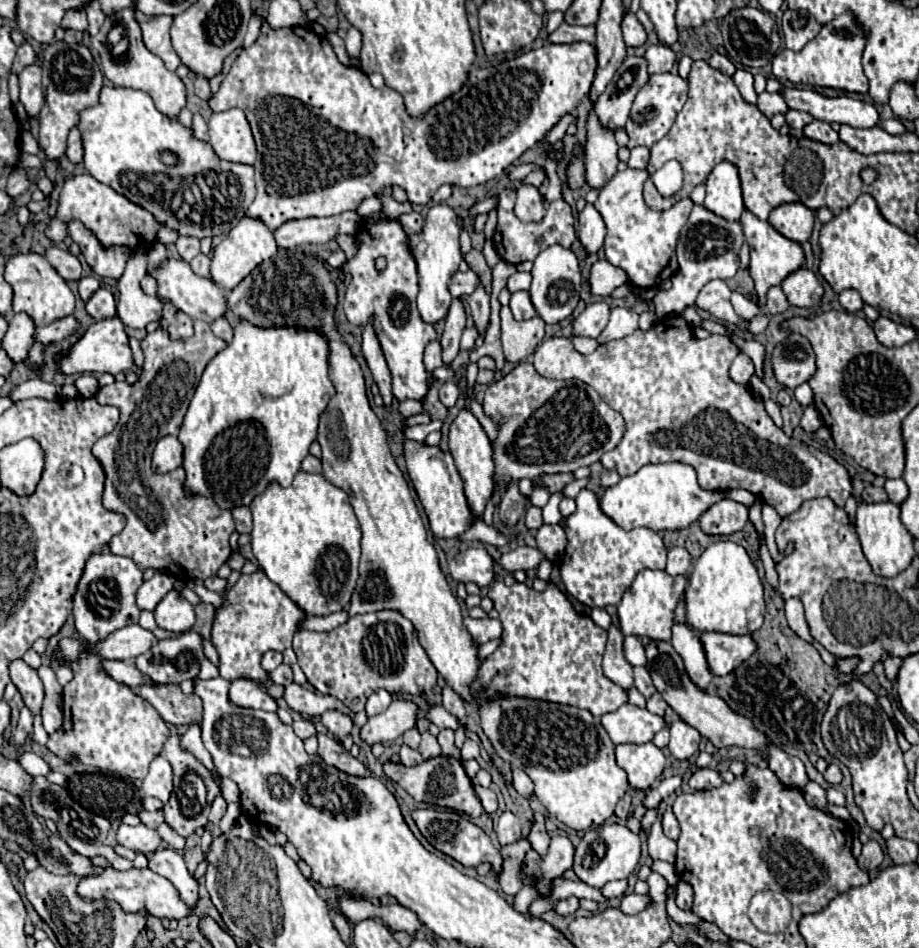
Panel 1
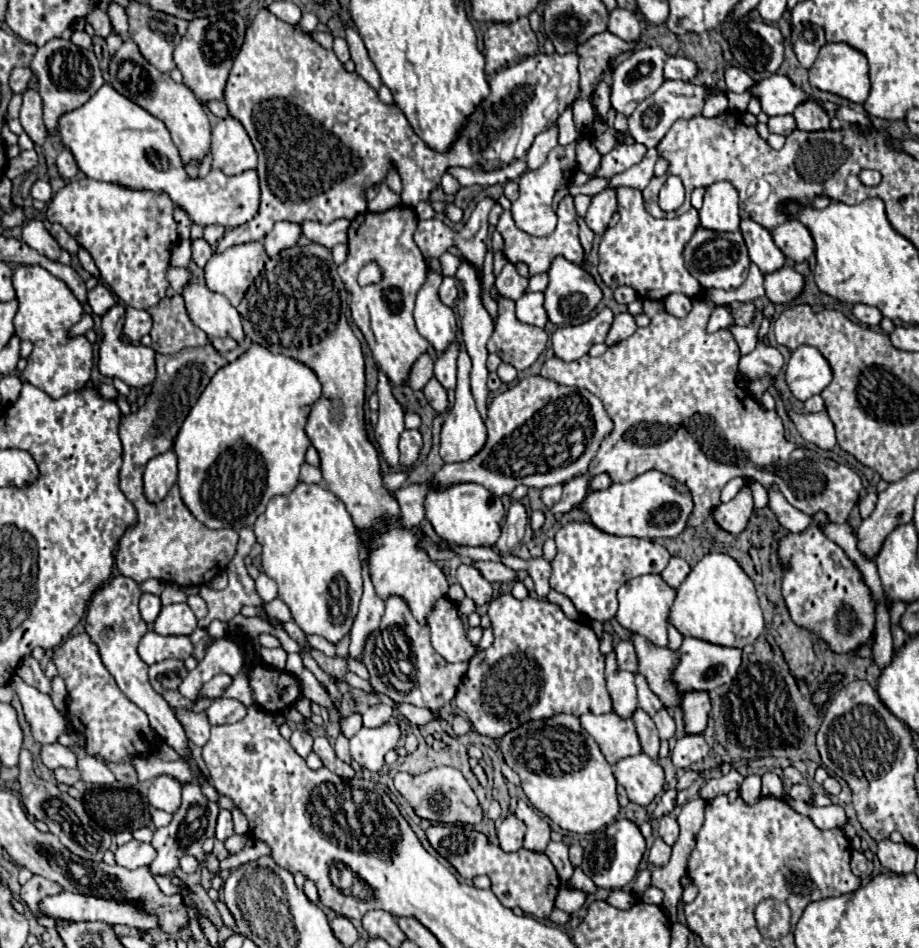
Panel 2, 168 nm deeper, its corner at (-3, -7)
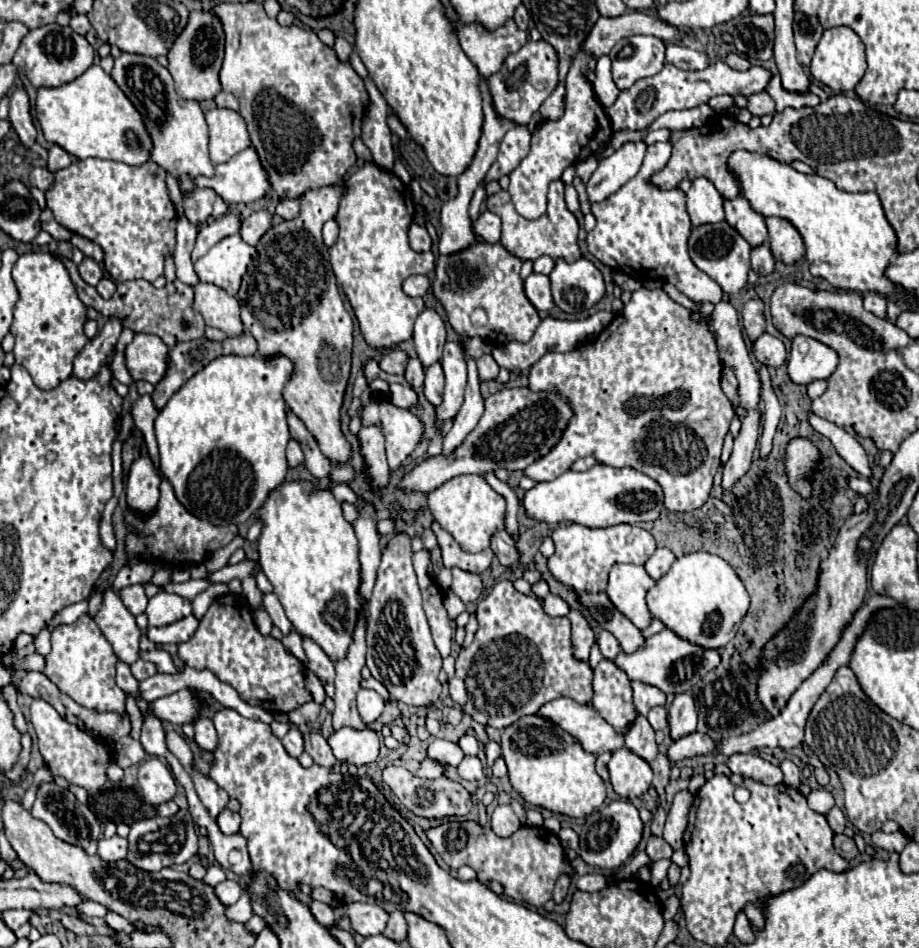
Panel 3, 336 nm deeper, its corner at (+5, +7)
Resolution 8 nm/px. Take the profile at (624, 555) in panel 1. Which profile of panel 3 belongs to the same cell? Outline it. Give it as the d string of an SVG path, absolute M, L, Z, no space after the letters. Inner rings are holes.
M568 524L554 530L552 540L556 544L556 554L548 558L548 568L562 584L574 590L604 592L608 584L608 572L616 562L644 564L656 550L656 542L650 532L632 524L618 524L610 528L586 528L580 524Z

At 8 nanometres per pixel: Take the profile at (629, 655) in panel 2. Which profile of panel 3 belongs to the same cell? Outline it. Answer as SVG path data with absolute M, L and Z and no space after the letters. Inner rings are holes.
M600 630L596 642L598 642L598 648L600 648L602 656L608 658L608 660L616 658L616 654L620 652L620 644L618 644L618 640L616 640L610 632L606 632L606 630Z

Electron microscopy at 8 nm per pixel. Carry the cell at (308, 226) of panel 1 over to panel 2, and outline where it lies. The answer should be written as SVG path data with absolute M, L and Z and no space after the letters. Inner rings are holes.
M280 222L280 224L274 224L272 232L264 238L264 248L266 248L268 256L276 256L280 250L296 246L300 236L302 236L300 224Z

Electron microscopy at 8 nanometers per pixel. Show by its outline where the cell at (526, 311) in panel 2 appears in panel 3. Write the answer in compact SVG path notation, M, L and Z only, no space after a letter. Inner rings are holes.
M530 274L526 280L524 280L524 290L526 290L526 296L528 300L534 304L536 310L550 310L554 308L554 302L552 302L552 292L550 292L550 278L544 276L544 274Z

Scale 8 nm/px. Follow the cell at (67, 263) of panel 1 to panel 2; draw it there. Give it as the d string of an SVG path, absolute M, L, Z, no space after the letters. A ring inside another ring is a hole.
M38 218L28 220L28 222L24 224L22 238L24 238L24 242L26 242L30 248L34 248L38 254L46 256L46 258L52 260L52 262L58 262L62 248L56 244L56 240L50 236L50 232L44 228L44 224L42 224Z

